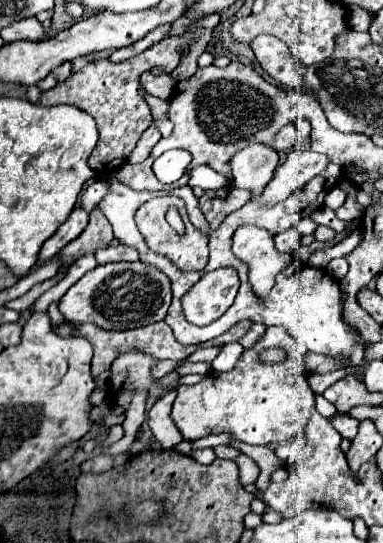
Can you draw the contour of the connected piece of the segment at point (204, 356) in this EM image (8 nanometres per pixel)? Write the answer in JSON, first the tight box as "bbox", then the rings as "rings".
{"bbox":[189,348,221,362],"rings":[[[199,348],[197,352],[193,352],[191,354],[191,358],[189,358],[189,362],[213,362],[215,360],[215,356],[219,354],[219,350],[221,348]]]}

